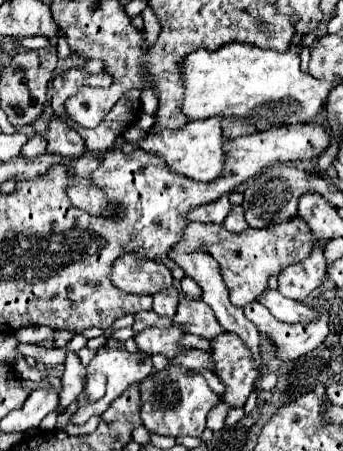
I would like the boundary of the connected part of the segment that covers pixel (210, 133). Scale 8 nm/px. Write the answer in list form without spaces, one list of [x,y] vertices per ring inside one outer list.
[[[207,118],[199,122],[187,122],[181,128],[151,128],[139,142],[137,148],[159,156],[169,172],[193,178],[197,182],[211,182],[223,172],[223,138],[221,138],[221,118]]]

